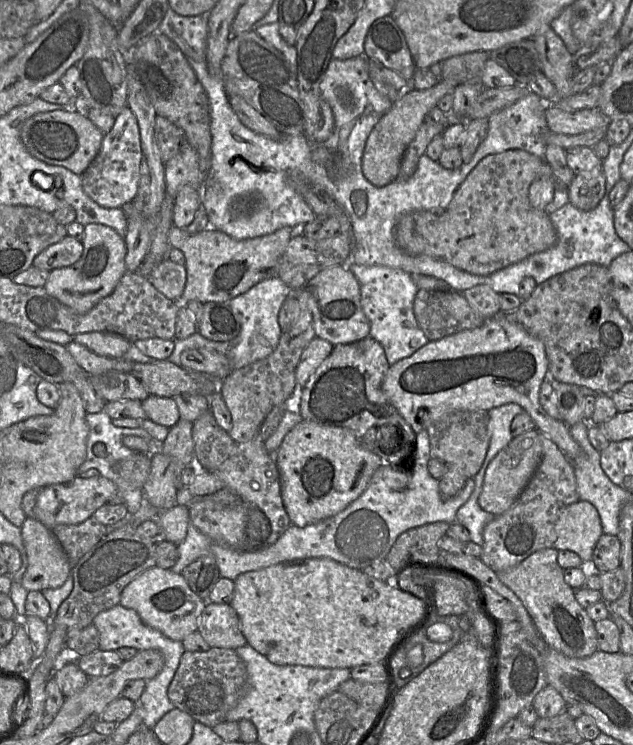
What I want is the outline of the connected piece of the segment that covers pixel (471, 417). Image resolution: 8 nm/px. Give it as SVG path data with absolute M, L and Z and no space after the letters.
M457 411L442 417L428 428L432 457L455 466L466 478L474 478L485 460L489 443L488 411Z

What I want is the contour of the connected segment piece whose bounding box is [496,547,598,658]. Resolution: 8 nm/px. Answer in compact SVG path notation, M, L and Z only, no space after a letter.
M554 547L543 548L513 568L496 573L522 601L548 647L571 658L589 657L598 650L595 621L575 599L575 589L565 582L557 557L558 550Z

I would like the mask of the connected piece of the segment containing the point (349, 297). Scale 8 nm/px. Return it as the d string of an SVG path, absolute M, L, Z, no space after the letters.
M345 265L333 266L315 275L308 283L308 306L313 315L316 336L334 346L359 341L370 336L370 322L361 305L360 284Z

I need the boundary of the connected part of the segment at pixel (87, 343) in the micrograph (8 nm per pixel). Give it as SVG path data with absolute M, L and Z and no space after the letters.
M88 332L73 336L73 341L100 356L120 359L128 351L131 342L125 337L109 332Z

